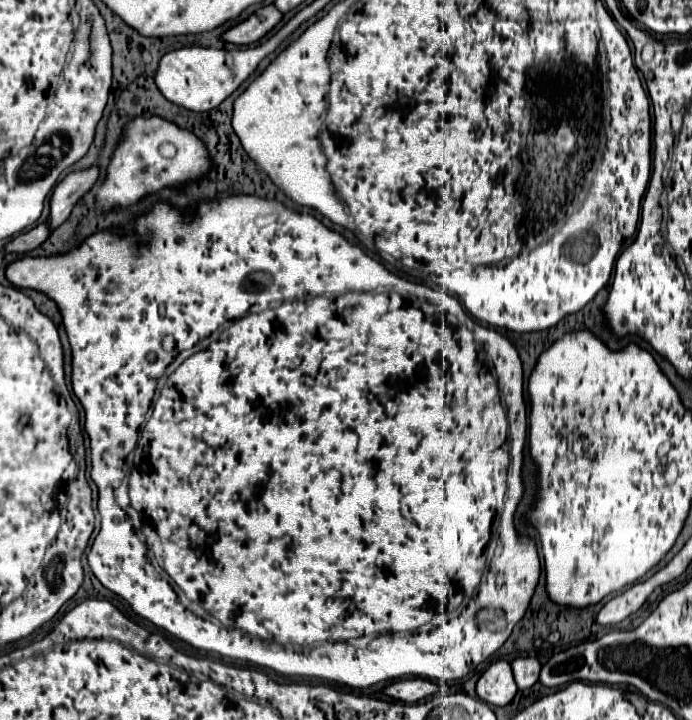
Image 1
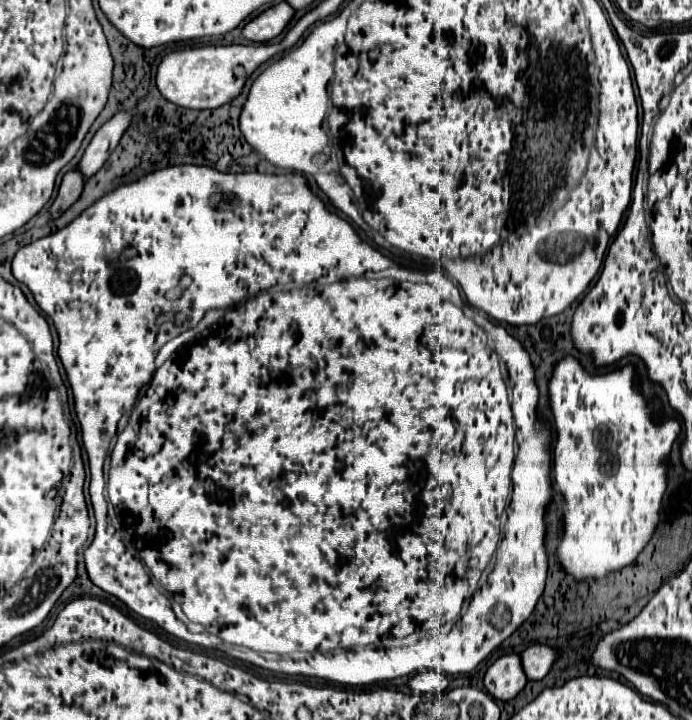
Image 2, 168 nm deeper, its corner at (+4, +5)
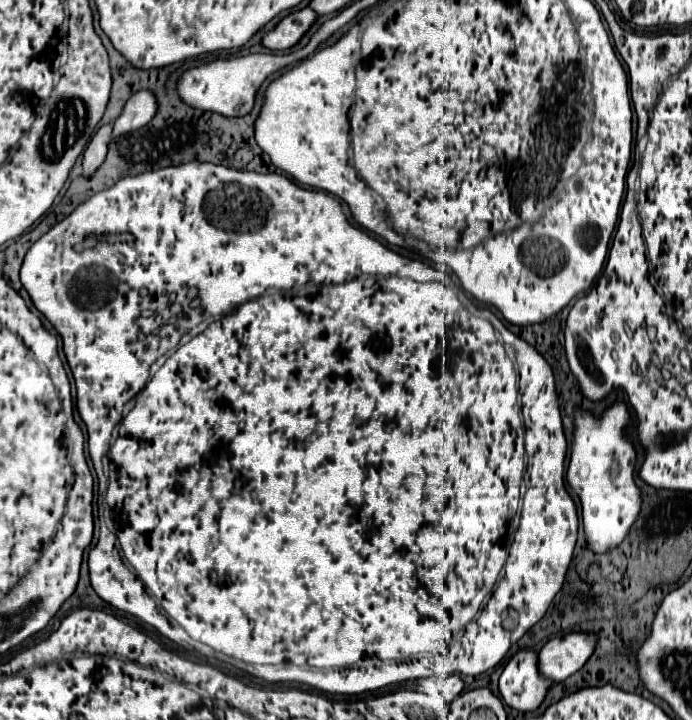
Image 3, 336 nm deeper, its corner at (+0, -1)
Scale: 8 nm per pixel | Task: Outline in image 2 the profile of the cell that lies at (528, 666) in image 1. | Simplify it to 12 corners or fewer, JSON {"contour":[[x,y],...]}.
{"contour":[[547,644],[523,650],[523,670],[529,680],[543,680],[559,658]]}

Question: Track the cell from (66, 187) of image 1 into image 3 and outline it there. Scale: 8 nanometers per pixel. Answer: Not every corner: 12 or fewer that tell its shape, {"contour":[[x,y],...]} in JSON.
{"contour":[[147,90],[127,100],[111,138],[143,128],[155,114]]}

